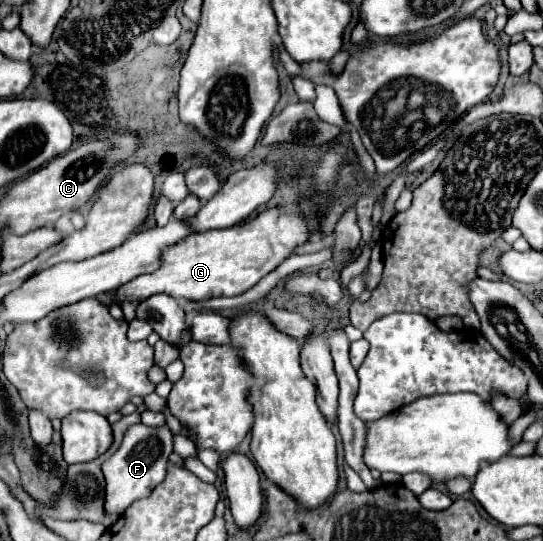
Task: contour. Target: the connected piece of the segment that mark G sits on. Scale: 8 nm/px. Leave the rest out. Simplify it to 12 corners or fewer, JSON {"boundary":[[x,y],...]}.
{"boundary":[[265,208],[167,248],[115,302],[237,296],[309,240],[299,210]]}

